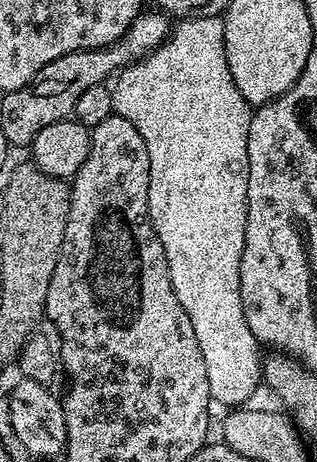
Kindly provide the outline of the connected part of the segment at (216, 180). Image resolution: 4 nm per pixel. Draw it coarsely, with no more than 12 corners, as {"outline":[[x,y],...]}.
{"outline":[[220,16],[115,77],[218,405],[261,381],[240,293],[253,109]]}

